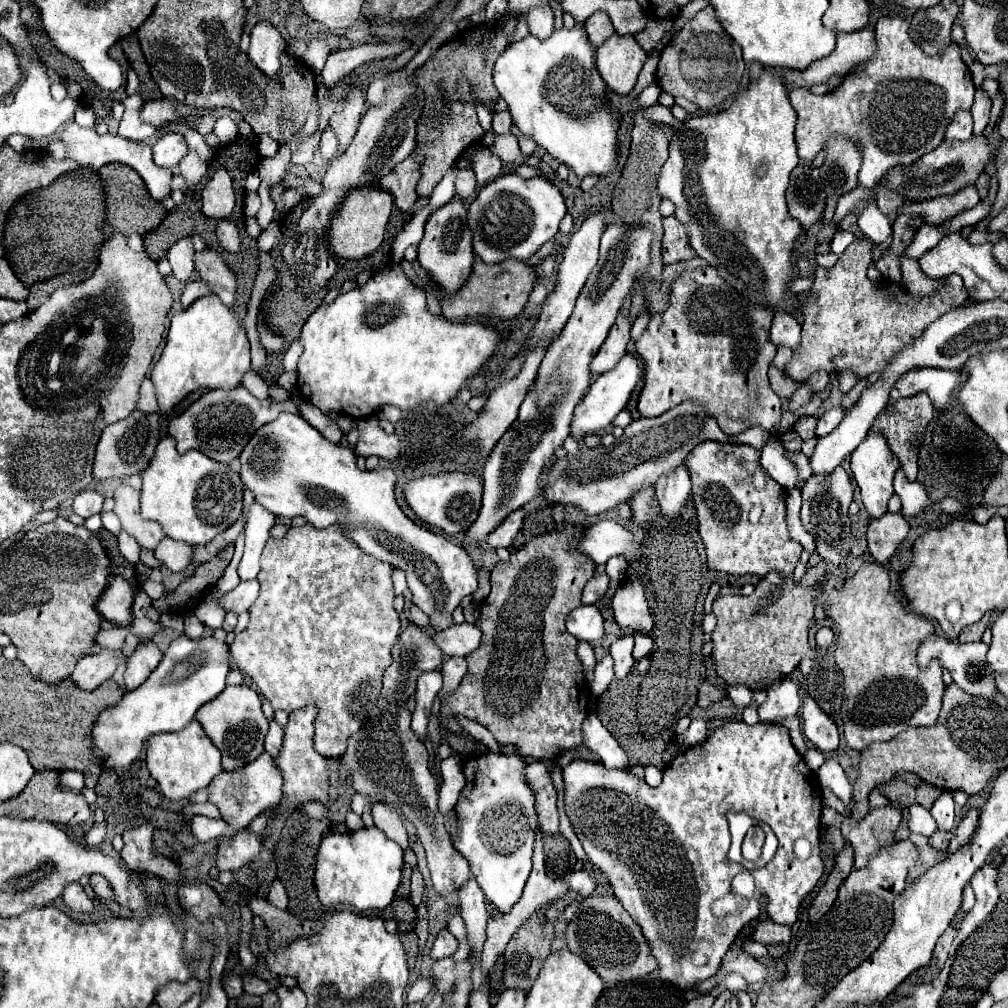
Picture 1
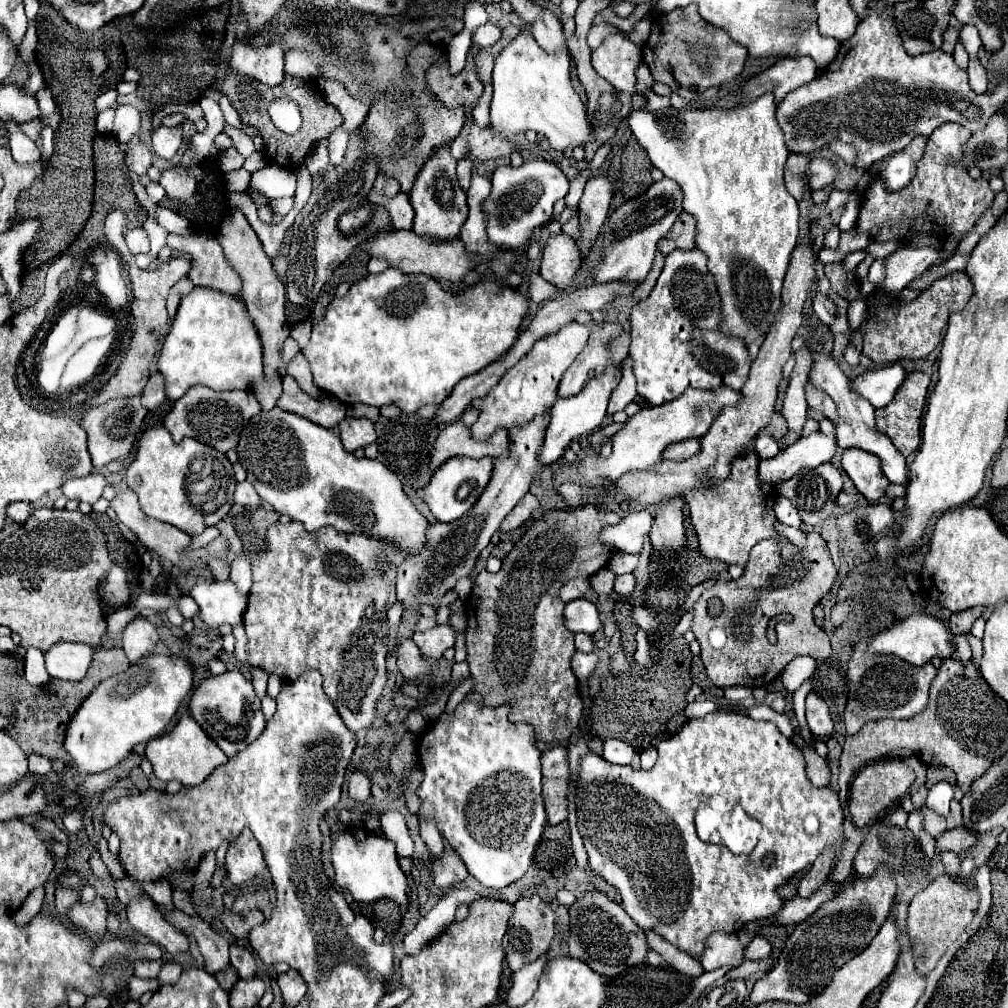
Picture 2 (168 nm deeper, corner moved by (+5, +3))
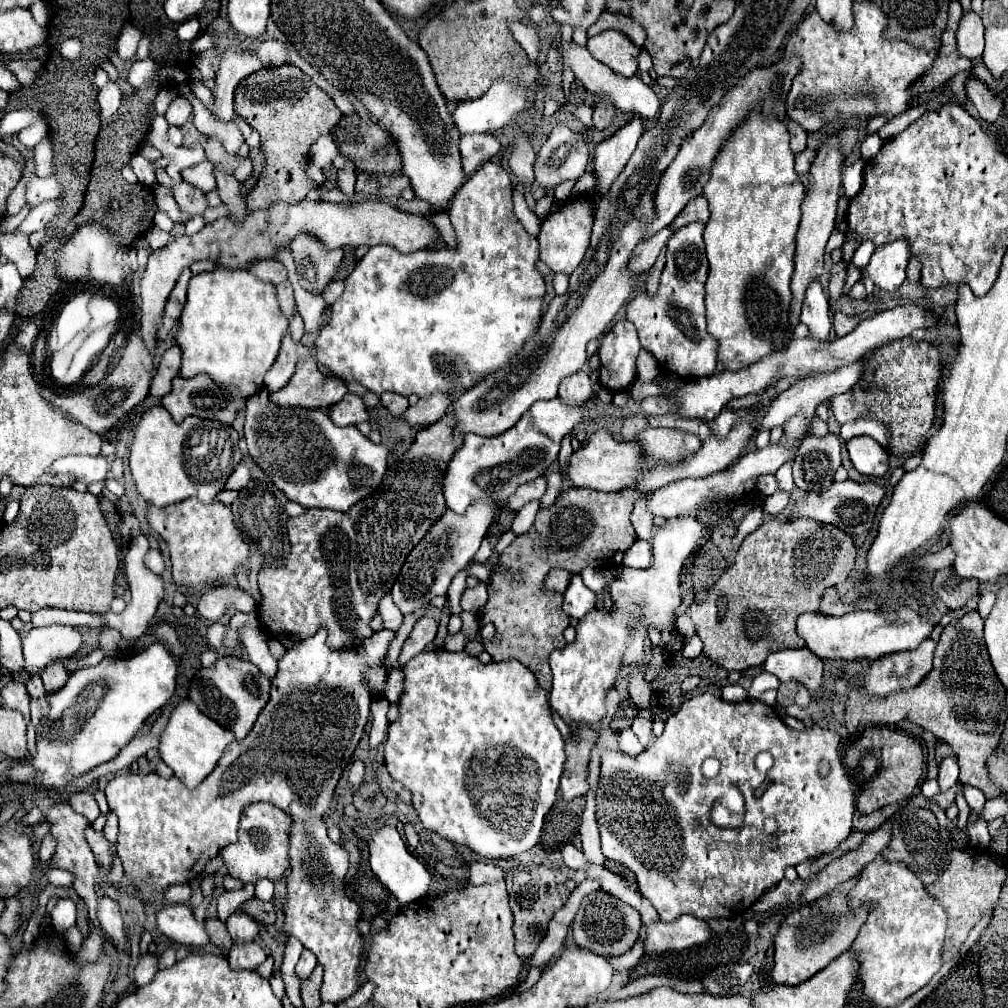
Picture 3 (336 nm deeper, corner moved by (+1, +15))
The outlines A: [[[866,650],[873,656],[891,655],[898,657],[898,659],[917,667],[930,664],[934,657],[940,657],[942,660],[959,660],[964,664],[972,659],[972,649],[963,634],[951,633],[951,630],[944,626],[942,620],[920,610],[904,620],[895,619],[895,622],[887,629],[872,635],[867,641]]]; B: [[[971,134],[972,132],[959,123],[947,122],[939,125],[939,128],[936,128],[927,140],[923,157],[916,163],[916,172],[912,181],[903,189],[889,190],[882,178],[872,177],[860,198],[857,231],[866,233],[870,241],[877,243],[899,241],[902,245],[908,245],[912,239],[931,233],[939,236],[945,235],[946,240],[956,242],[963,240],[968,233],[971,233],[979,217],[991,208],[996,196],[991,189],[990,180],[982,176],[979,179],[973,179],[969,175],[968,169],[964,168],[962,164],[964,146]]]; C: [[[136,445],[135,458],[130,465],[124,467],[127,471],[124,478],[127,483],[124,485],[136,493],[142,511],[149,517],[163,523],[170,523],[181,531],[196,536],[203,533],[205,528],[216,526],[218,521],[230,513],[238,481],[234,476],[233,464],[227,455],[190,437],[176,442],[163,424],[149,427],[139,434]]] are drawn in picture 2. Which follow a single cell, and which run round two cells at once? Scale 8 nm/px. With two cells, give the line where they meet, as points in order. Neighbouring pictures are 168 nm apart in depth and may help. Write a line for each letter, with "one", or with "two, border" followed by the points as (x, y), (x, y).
A: one
B: one
C: one

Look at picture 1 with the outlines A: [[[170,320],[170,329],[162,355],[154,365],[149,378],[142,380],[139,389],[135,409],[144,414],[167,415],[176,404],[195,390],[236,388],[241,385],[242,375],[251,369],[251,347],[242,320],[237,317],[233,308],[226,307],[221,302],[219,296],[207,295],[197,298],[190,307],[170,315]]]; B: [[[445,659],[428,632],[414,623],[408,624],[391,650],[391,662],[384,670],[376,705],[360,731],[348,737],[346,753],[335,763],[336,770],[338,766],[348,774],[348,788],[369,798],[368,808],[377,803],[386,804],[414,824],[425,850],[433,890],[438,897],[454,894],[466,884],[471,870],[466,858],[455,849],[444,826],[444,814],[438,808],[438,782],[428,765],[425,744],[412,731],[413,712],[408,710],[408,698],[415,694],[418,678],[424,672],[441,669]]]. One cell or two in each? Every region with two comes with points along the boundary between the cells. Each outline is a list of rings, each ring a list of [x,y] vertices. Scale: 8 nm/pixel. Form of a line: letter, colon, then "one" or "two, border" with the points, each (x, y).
A: two, border (149, 378), (153, 386), (159, 412)
B: one

